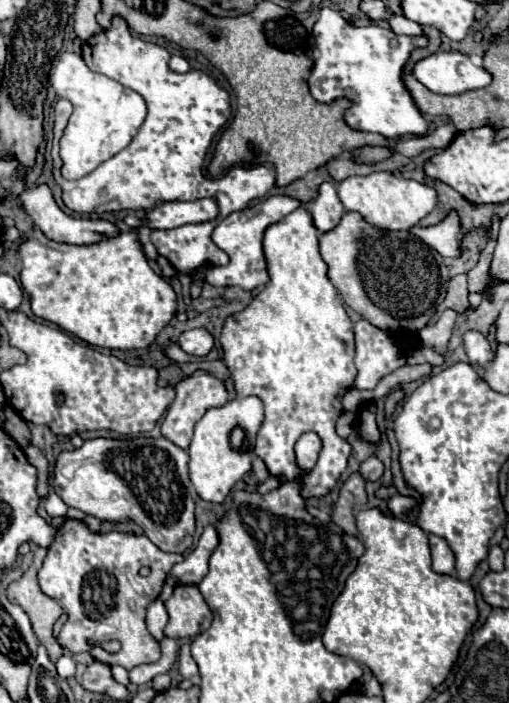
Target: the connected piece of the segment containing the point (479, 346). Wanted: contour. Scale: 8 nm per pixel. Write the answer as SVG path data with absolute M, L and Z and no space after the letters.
M467 331L463 335L463 345L465 345L465 351L467 351L467 357L469 357L471 365L485 367L493 359L491 345L489 345L487 337L481 335L479 331Z

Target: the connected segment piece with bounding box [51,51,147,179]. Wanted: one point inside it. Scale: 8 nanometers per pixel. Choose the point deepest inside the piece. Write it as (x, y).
(106, 115)

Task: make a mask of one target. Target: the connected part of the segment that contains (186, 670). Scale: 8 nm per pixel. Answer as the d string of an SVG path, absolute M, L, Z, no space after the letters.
M189 643L181 645L181 651L179 651L179 673L181 673L185 679L193 679L193 681L195 681L195 677L197 677L197 673L199 673L199 667L197 667L197 663L193 661L191 653L189 653Z

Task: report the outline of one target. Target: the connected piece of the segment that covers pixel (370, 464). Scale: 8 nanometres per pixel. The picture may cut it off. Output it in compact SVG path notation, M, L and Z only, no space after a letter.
M371 455L363 465L361 465L361 475L367 479L367 481L371 481L371 479L381 479L381 475L383 475L383 463L381 463L381 459L377 459L375 455Z

